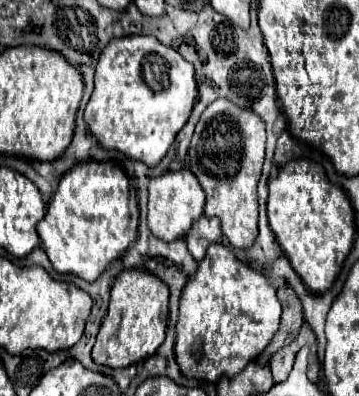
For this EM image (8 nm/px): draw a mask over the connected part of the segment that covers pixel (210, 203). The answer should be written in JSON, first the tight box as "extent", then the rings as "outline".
{"extent":[188,99,266,249],"outline":[[[216,99],[202,113],[190,149],[188,149],[188,167],[198,177],[202,189],[206,191],[206,217],[218,217],[222,223],[222,233],[228,241],[238,249],[250,249],[258,237],[258,193],[256,185],[262,173],[264,163],[264,147],[266,147],[266,125],[264,121],[250,109],[242,109],[228,99]]]}

